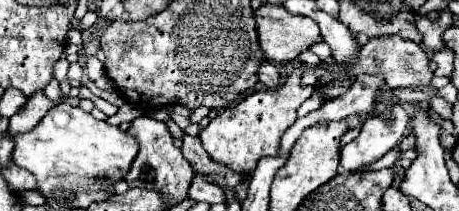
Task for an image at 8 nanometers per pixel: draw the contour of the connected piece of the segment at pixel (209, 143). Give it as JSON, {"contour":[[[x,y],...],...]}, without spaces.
{"contour":[[[297,68],[283,86],[253,92],[235,108],[225,108],[219,112],[219,116],[213,118],[211,124],[199,134],[209,158],[235,172],[251,174],[263,156],[277,156],[281,136],[297,120],[299,106],[313,94],[313,86],[301,86],[301,74],[303,70]]]}

